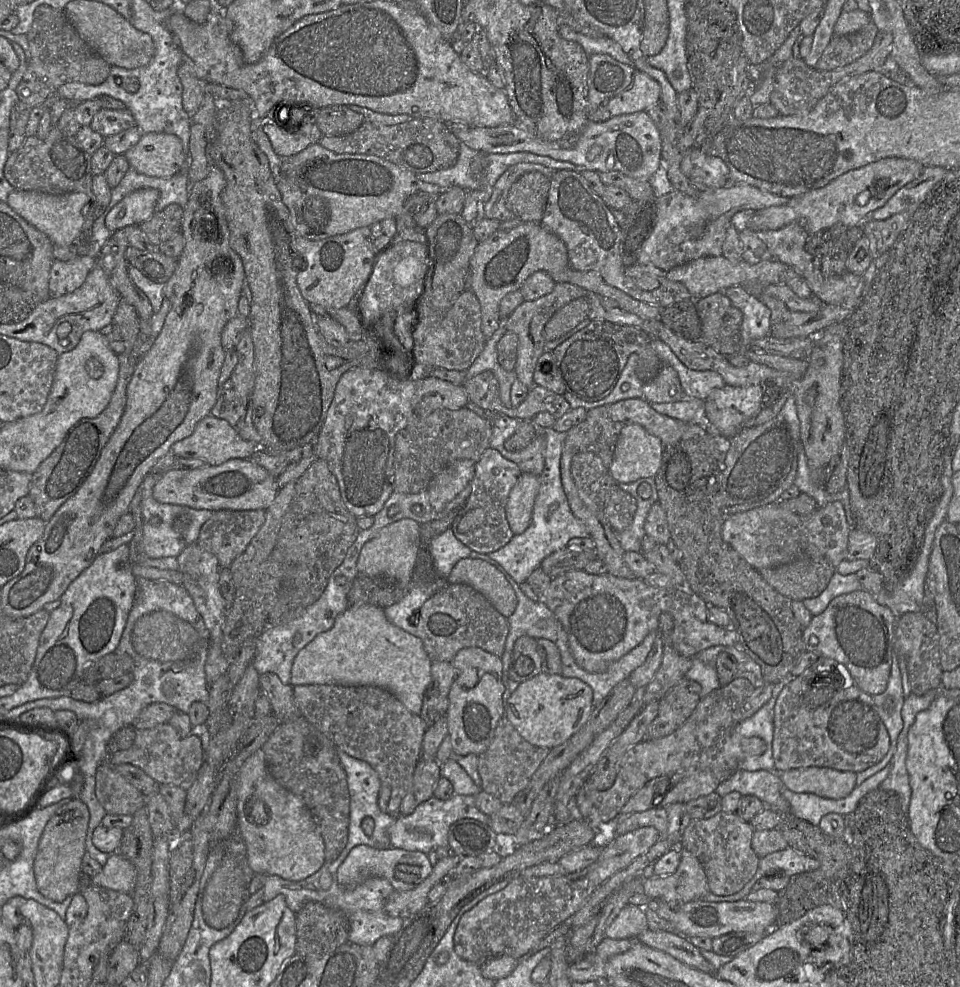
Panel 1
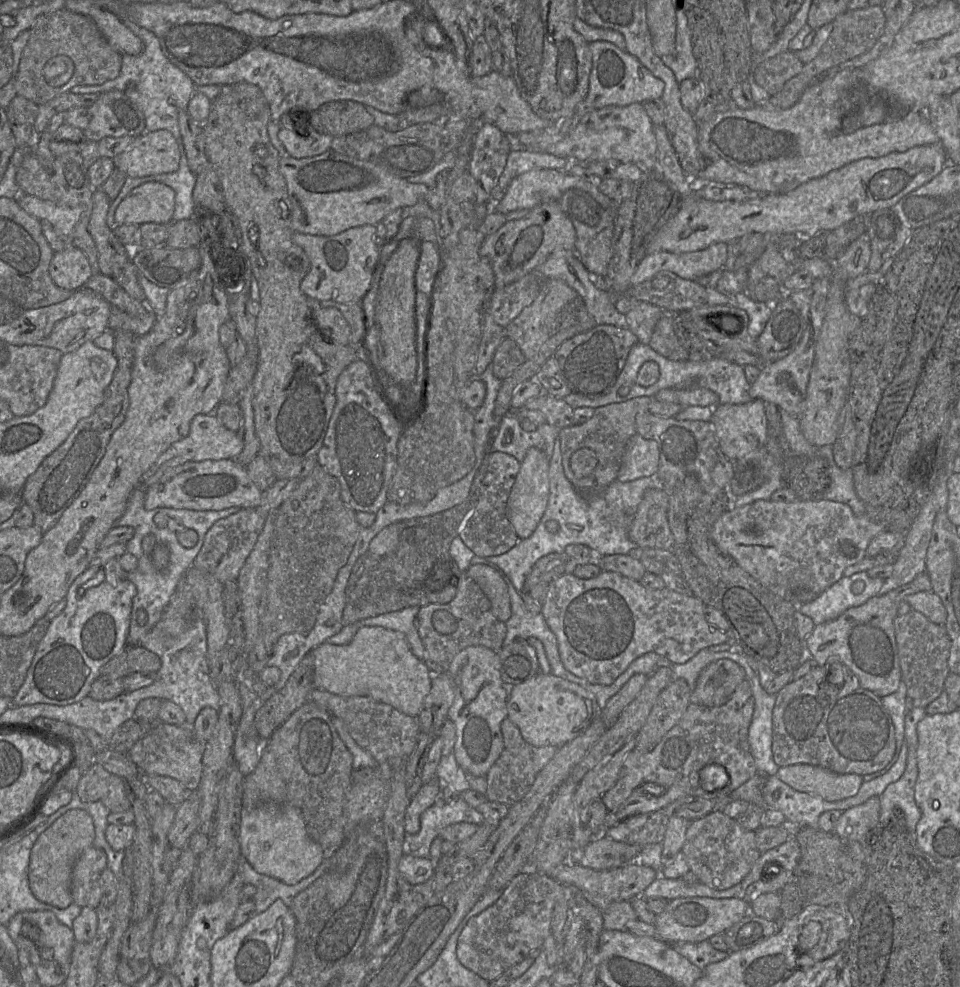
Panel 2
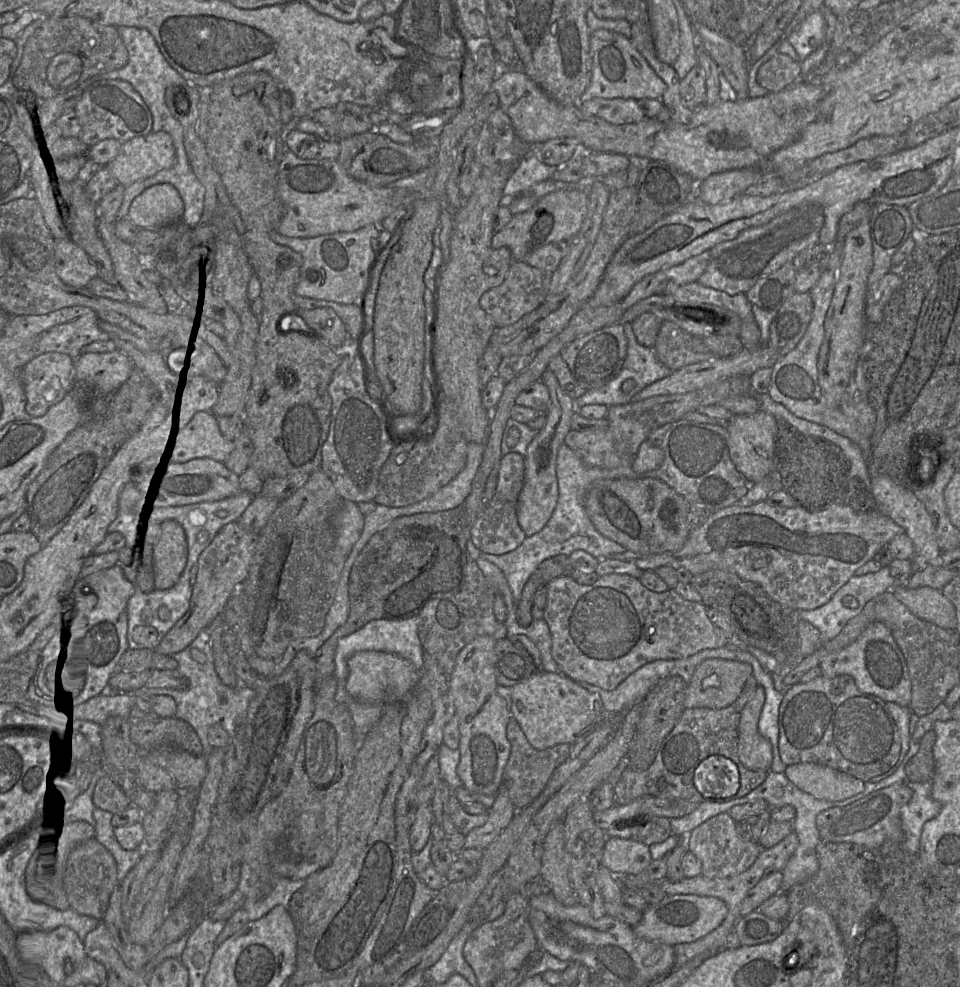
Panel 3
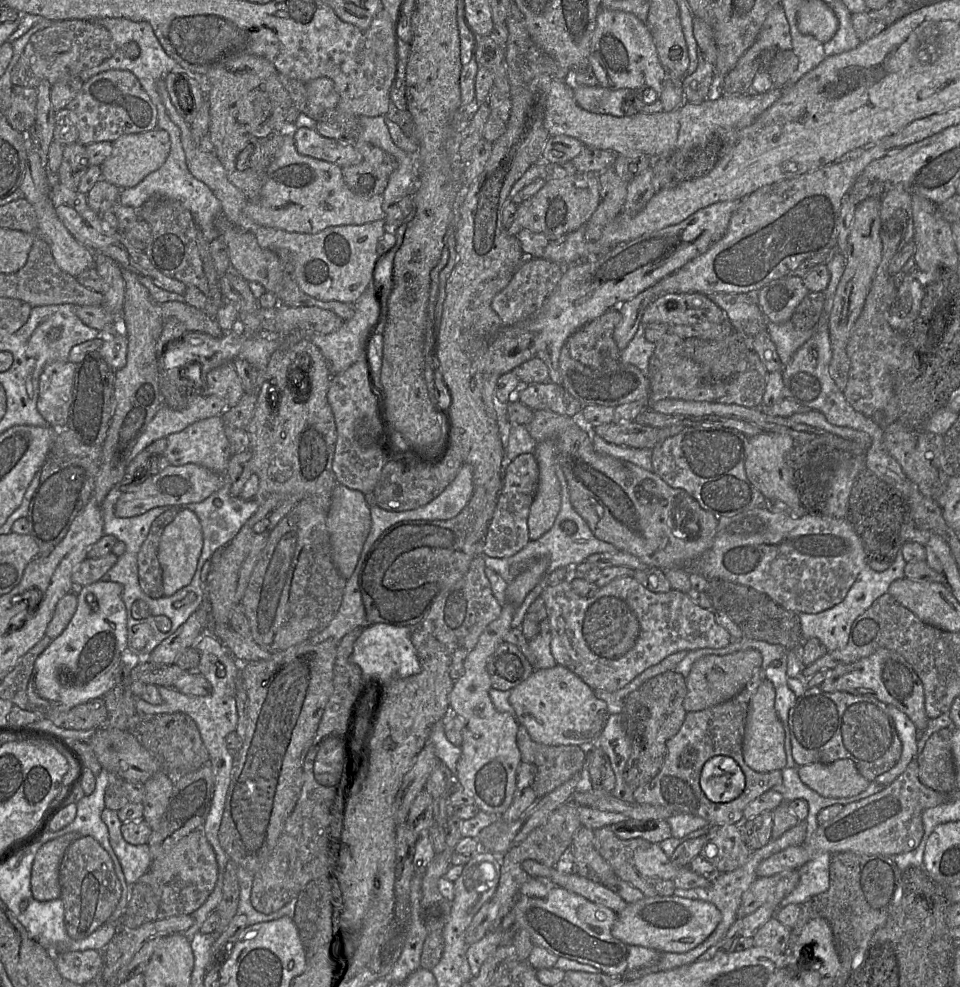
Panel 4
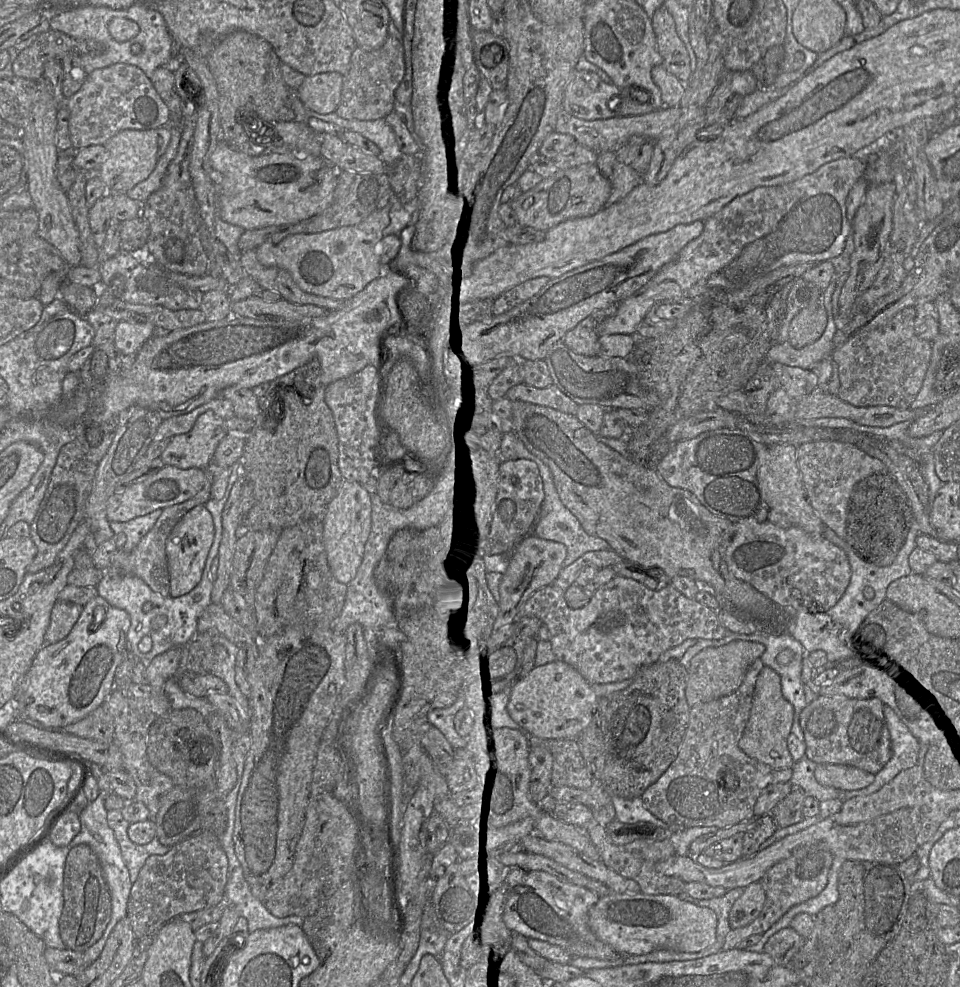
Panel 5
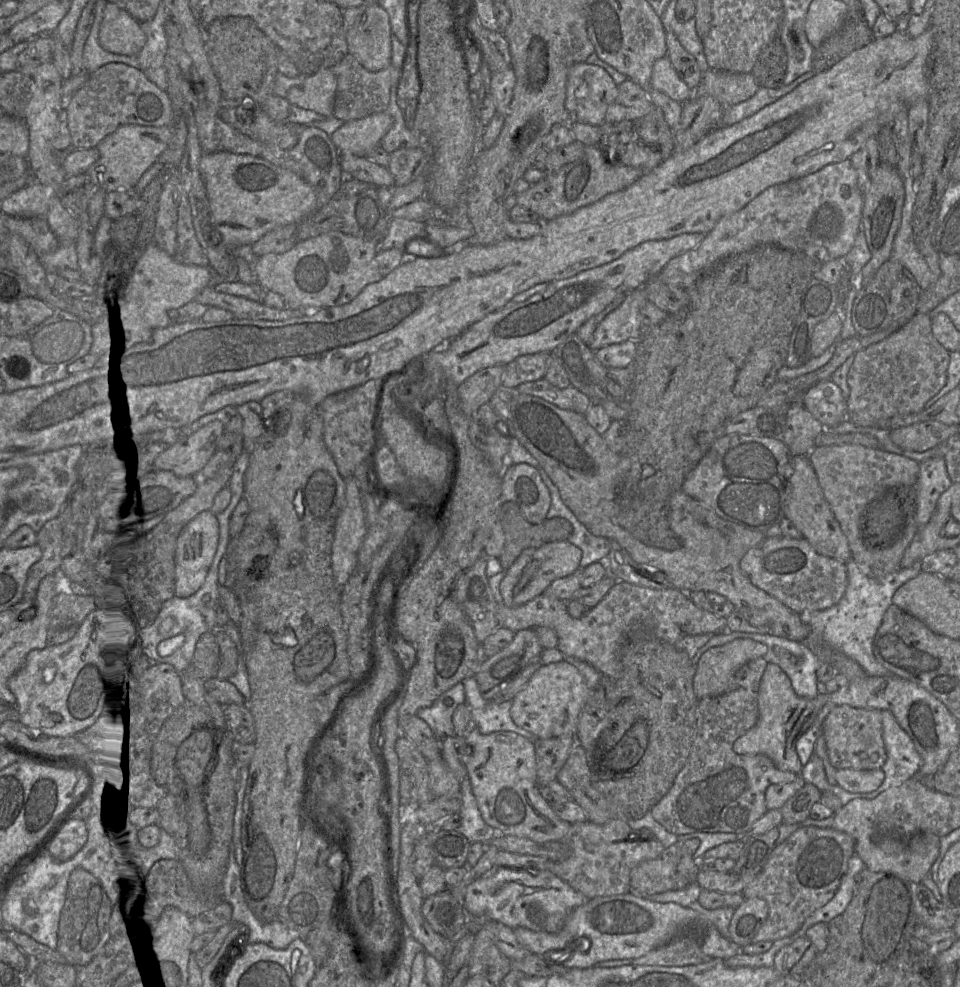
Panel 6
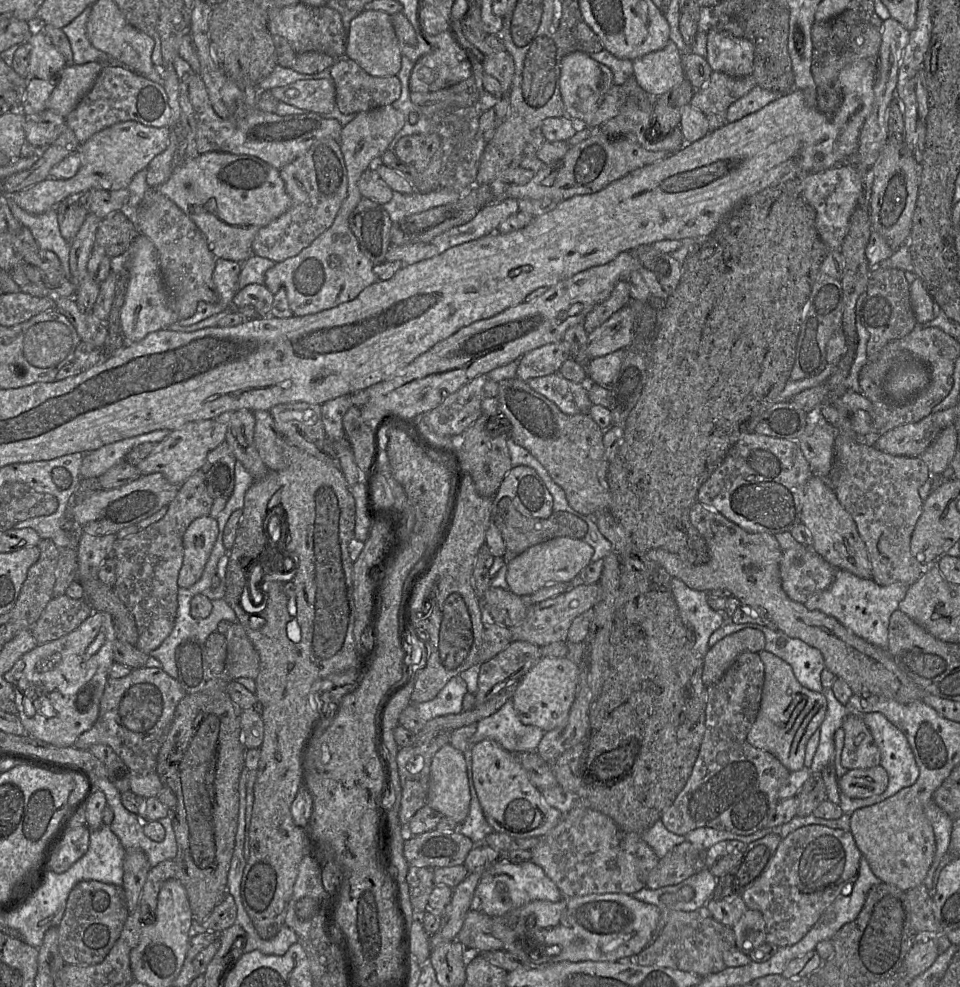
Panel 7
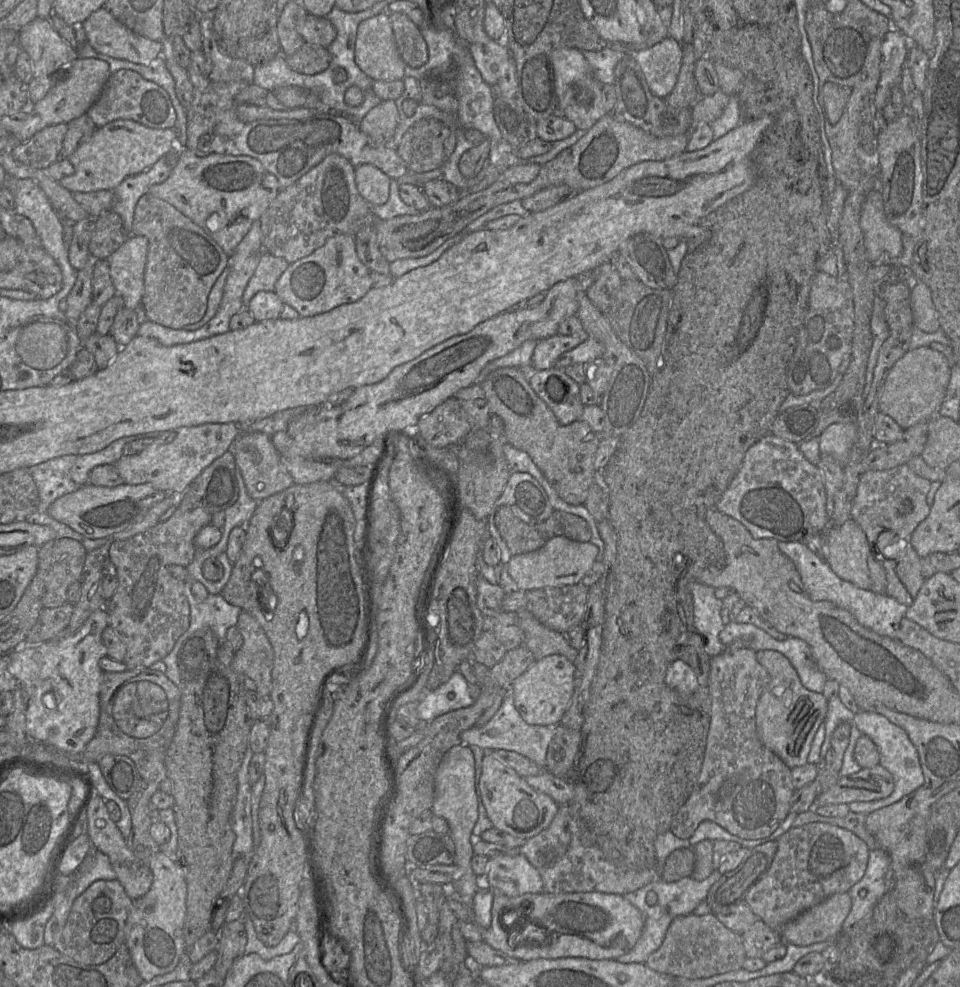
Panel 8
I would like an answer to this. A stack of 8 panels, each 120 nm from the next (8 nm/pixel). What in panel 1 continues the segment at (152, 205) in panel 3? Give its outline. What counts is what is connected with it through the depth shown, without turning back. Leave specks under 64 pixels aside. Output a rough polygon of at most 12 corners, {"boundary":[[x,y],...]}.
{"boundary":[[159,191],[129,193],[107,214],[113,233],[156,212]]}

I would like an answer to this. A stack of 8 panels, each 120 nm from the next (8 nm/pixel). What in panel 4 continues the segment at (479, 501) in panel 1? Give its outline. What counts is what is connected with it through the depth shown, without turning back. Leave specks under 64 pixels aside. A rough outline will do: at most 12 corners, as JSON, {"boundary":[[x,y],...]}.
{"boundary":[[534,453],[506,461],[483,554],[509,557],[530,541],[538,488]]}

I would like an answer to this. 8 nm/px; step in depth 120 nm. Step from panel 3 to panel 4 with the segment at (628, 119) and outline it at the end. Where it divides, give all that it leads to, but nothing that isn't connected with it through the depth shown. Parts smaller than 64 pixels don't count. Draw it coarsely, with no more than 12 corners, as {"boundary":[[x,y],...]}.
{"boundary":[[573,85],[586,111],[617,117],[637,113],[634,90]]}

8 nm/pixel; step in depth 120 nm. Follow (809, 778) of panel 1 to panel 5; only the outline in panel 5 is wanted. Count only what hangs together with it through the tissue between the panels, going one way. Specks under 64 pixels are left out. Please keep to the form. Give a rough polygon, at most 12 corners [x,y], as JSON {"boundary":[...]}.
{"boundary":[[819,764],[814,776],[841,791],[871,785],[875,775],[849,765]]}

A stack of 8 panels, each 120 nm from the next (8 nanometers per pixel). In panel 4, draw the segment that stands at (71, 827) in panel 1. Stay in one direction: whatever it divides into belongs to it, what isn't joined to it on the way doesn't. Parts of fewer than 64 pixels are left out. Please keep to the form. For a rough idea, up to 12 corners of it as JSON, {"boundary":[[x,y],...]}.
{"boundary":[[66,834],[37,851],[30,887],[39,902],[61,897],[59,867],[80,835]]}

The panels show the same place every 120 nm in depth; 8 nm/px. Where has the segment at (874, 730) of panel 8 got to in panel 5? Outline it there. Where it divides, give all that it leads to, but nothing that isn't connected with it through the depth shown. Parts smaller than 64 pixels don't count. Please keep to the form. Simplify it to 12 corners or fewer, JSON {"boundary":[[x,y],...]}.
{"boundary":[[889,706],[883,707],[892,757],[871,785],[842,792],[843,802],[877,792],[917,764],[919,741]]}

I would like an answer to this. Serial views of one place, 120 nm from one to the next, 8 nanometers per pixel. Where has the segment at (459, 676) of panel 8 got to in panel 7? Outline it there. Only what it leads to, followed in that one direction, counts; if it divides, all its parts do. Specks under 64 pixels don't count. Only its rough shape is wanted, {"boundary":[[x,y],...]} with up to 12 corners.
{"boundary":[[478,666],[452,677],[432,700],[414,704],[425,721],[458,714],[478,690]]}

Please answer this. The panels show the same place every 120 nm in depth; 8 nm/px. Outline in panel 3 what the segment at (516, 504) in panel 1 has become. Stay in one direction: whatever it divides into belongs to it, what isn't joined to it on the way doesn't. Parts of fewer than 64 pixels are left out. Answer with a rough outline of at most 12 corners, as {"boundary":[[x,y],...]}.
{"boundary":[[555,374],[550,404],[529,443],[517,519],[527,537],[557,504],[556,459],[577,411]]}

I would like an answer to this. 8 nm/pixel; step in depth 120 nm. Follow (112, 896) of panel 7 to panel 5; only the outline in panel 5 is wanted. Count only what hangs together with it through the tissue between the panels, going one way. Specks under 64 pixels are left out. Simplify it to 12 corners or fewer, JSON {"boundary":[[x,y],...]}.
{"boundary":[[87,844],[67,854],[58,926],[84,952],[112,912],[102,867]]}

